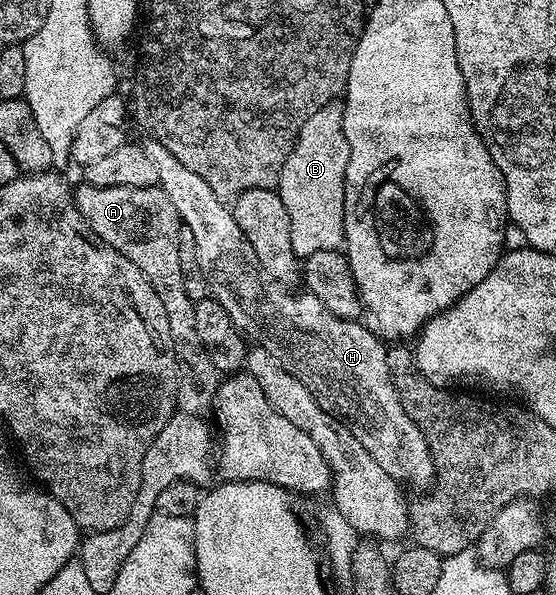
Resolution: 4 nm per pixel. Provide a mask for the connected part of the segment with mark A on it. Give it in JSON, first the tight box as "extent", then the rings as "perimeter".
{"extent":[73,181,220,416],"perimeter":[[[85,181],[79,182],[78,187],[73,188],[74,204],[80,209],[84,221],[103,239],[112,249],[116,249],[124,257],[128,257],[140,272],[141,278],[156,289],[156,297],[160,297],[160,305],[164,305],[164,313],[168,313],[168,333],[172,337],[174,356],[178,362],[178,402],[177,410],[184,415],[201,416],[202,411],[209,412],[218,398],[218,385],[220,372],[216,365],[212,365],[212,357],[204,349],[200,341],[200,333],[196,333],[196,300],[188,297],[188,289],[184,289],[184,277],[180,269],[180,233],[184,226],[178,218],[176,205],[168,201],[168,197],[162,192],[162,188],[141,187],[132,189],[126,185],[115,187],[97,187]]]}

